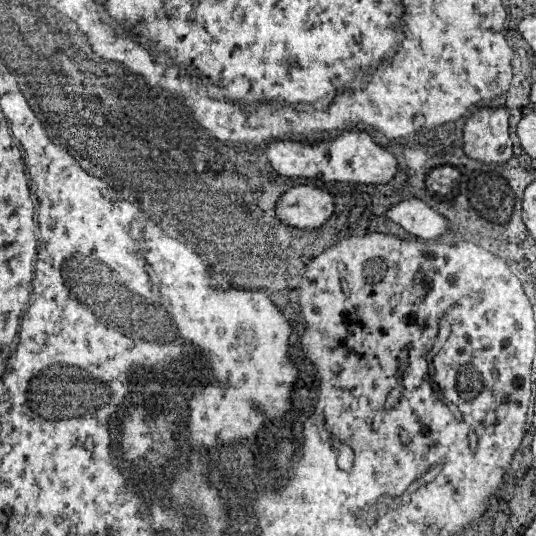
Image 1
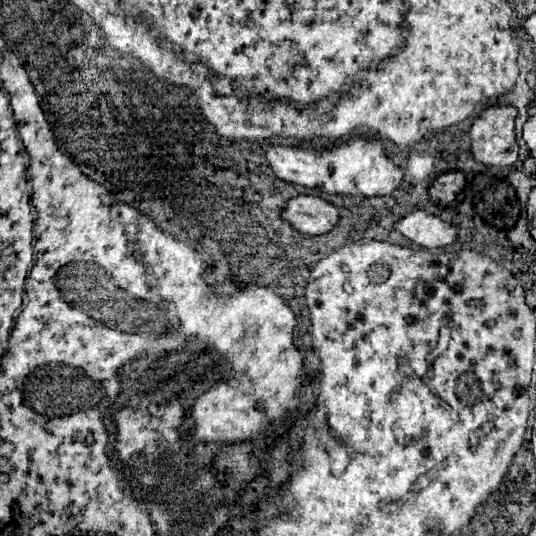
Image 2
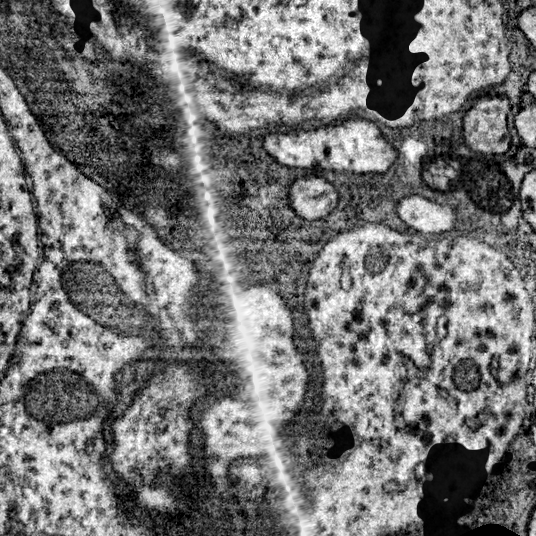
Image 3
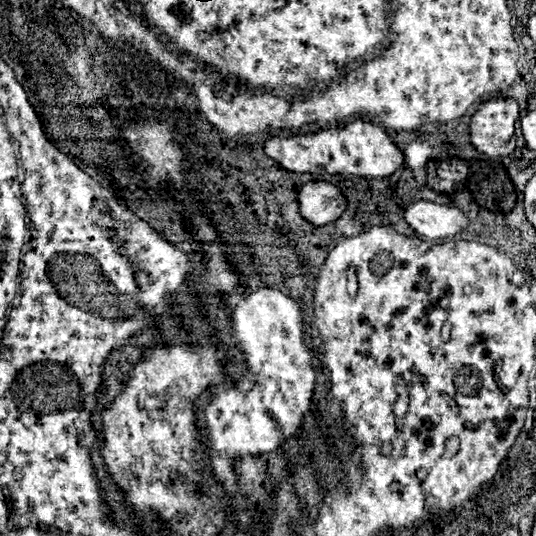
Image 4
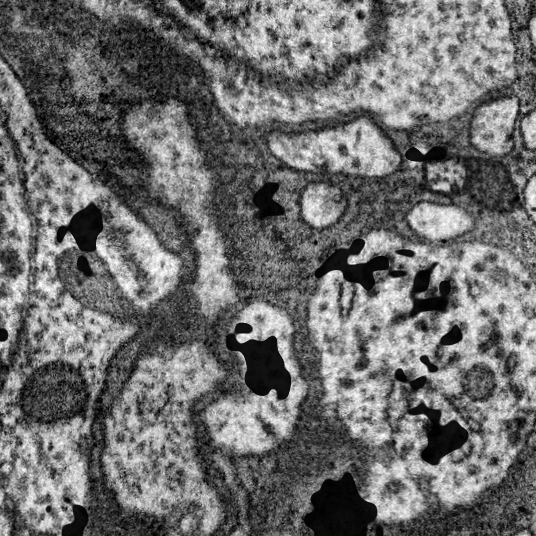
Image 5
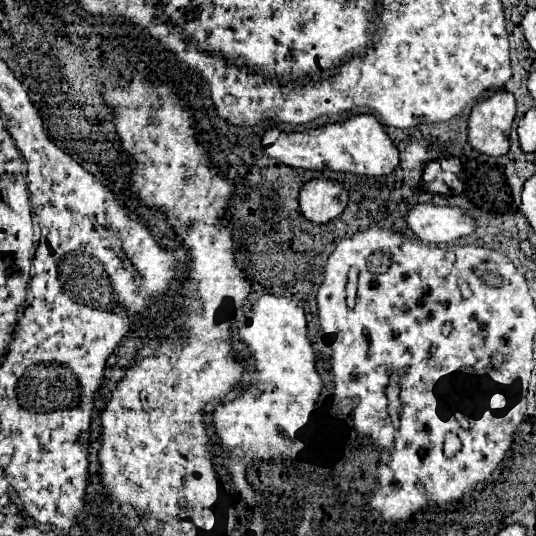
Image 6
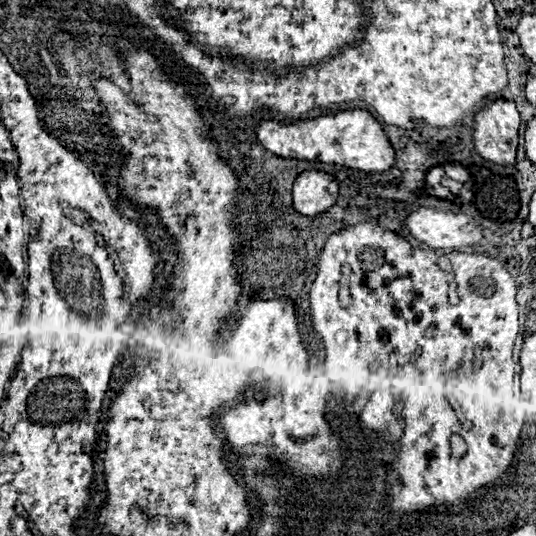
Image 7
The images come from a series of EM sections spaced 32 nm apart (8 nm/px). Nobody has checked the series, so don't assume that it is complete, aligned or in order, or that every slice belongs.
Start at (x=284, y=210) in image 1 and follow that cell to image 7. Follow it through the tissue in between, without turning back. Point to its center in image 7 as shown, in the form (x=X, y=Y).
(x=312, y=192)

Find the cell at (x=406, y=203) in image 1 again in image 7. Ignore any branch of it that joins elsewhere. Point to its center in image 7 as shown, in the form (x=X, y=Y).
(x=440, y=229)

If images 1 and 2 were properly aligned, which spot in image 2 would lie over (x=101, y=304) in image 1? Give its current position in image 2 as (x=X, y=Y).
(x=98, y=306)

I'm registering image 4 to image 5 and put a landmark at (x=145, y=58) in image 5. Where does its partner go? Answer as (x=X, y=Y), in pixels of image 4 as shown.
(x=138, y=66)

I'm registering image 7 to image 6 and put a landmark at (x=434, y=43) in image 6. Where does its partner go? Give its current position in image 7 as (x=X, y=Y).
(x=429, y=46)

